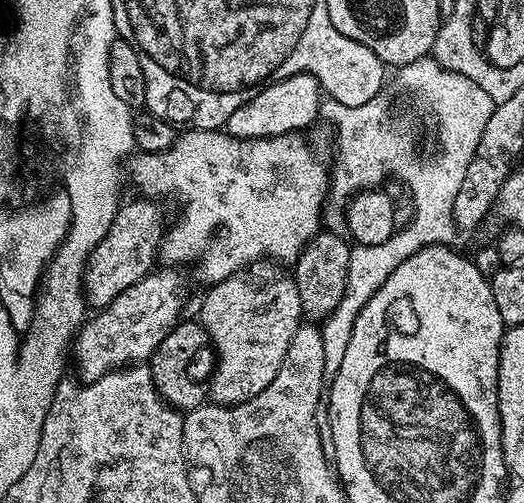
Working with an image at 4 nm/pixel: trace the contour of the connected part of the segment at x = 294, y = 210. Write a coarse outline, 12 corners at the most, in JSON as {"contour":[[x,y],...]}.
{"contour":[[184,129],[126,163],[184,208],[160,243],[204,285],[291,264],[329,164],[300,133]]}

